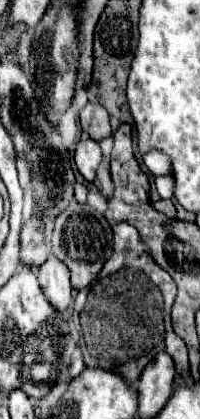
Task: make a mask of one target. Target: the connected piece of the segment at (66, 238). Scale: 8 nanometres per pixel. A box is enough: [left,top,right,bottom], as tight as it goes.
[51,202,113,290]

